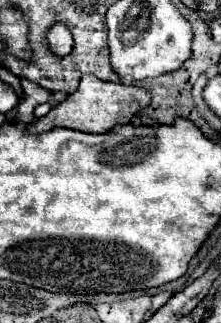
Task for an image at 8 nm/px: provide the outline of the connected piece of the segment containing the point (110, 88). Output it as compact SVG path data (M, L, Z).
M85 75L85 77L81 77L77 91L71 93L57 107L53 107L45 117L37 119L29 127L29 131L31 133L45 133L55 127L67 127L67 129L77 129L83 133L107 133L115 125L131 123L131 119L147 107L149 107L149 91L145 87L111 83L111 81L101 81L95 75Z

